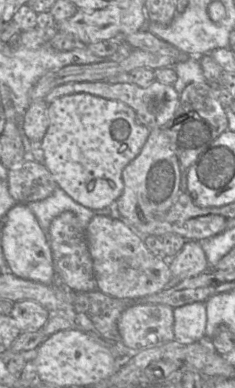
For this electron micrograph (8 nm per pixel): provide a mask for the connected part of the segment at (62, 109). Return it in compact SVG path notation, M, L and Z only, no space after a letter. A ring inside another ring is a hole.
M85 92L58 97L48 105L49 126L41 145L43 164L73 200L90 209L112 208L123 191L122 171L141 151L150 129L141 124L134 110L118 100Z

